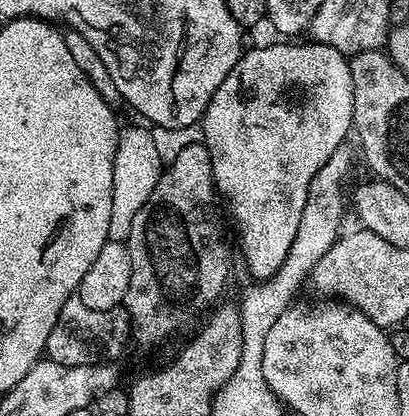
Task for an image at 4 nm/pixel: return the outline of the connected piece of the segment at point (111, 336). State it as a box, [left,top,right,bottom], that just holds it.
[45,296,132,366]

